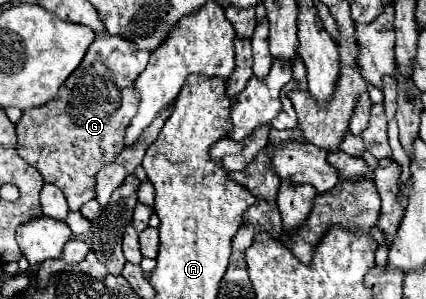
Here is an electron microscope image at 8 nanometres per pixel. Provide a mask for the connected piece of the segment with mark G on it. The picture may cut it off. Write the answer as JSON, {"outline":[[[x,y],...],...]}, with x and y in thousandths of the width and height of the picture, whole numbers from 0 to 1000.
{"outline":[[[237,107],[209,154],[190,227],[153,268],[143,308],[106,361],[73,361],[54,375],[40,421],[40,515],[77,562],[87,562],[106,609],[129,615],[157,662],[167,702],[218,669],[223,582],[242,548],[265,542],[289,502],[284,455],[303,401],[322,375],[317,268],[340,234],[350,174],[303,147],[284,120]]]}

